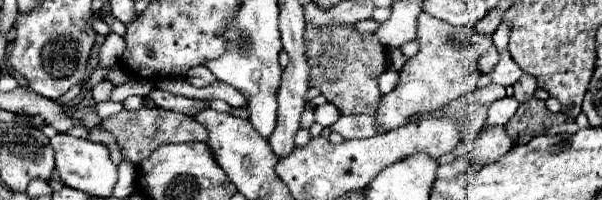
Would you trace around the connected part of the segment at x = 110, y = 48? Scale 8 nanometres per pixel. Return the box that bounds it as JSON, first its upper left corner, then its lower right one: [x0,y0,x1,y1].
[98,32,125,68]

